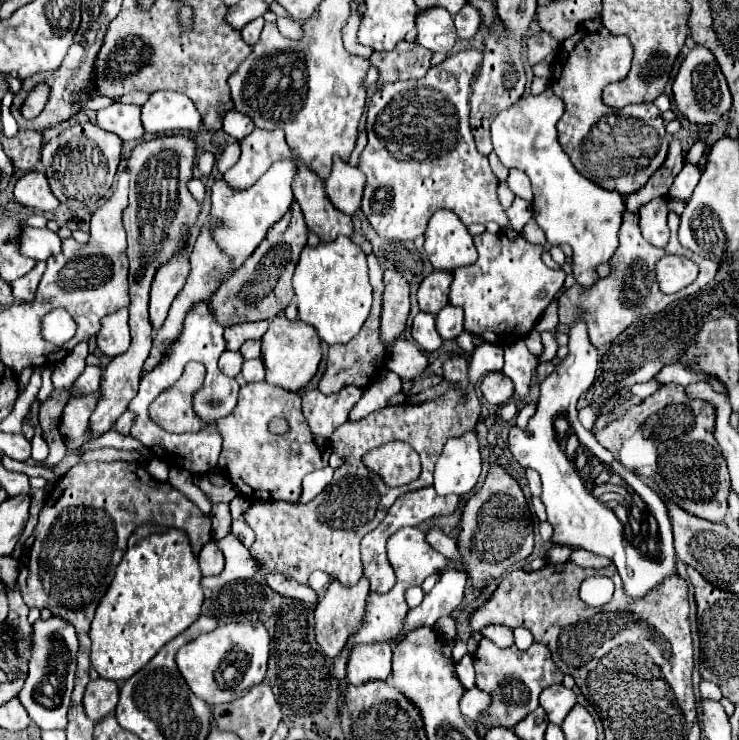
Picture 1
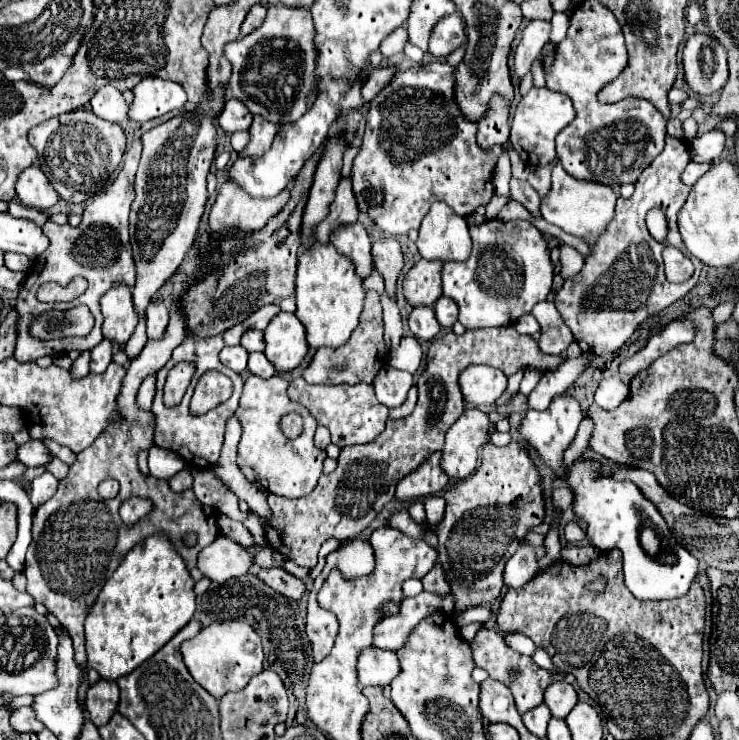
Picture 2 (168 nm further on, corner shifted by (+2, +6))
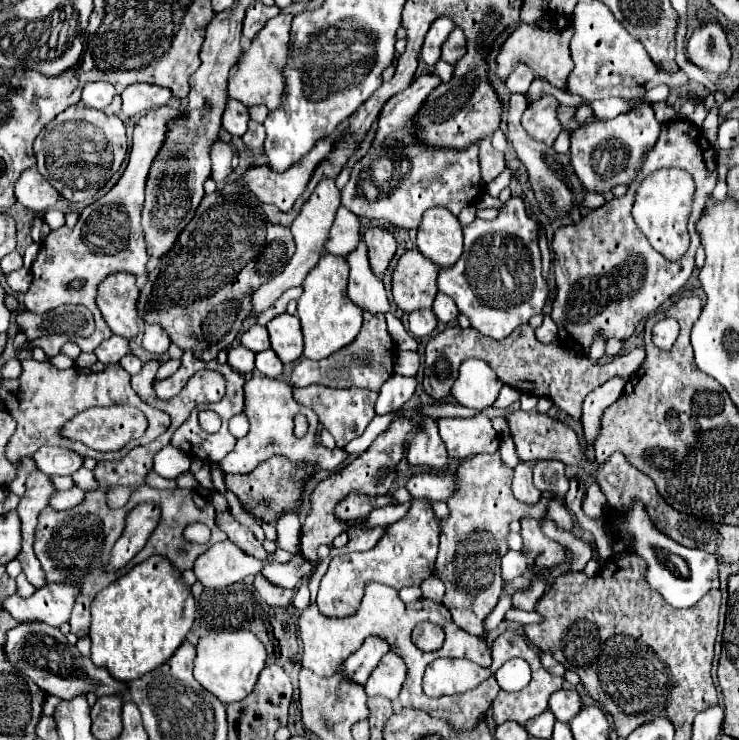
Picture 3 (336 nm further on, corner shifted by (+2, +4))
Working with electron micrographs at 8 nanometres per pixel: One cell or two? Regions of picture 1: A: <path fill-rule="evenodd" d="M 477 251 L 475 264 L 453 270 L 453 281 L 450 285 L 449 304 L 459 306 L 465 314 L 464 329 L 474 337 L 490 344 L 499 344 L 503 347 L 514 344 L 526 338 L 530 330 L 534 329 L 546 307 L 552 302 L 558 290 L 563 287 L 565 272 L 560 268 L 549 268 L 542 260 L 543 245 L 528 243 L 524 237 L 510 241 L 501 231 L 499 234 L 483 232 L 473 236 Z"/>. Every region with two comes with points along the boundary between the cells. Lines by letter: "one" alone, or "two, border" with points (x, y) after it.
A: one

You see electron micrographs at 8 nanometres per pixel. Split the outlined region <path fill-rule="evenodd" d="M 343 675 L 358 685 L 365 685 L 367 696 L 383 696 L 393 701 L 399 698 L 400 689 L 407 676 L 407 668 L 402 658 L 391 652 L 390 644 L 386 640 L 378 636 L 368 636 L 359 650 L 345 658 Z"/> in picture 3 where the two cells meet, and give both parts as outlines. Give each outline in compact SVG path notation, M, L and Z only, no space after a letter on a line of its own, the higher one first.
M368 636L359 650L345 658L343 675L358 685L366 685L370 673L387 652L391 652L391 647L386 640L378 636Z
M387 652L370 673L365 685L367 696L383 696L390 701L399 698L400 689L407 676L402 658L394 652Z

